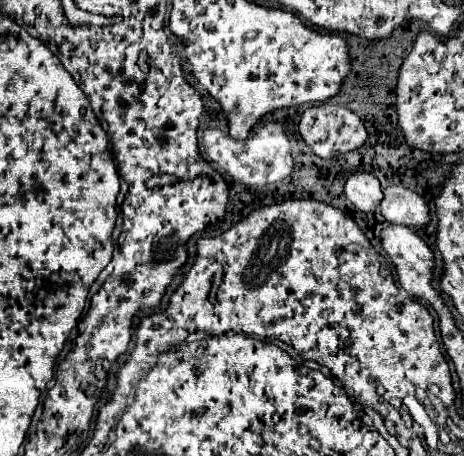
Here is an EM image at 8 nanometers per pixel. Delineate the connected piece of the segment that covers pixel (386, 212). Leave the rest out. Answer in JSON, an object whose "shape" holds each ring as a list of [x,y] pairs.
{"shape":[[[389,186],[383,190],[381,214],[391,224],[403,224],[409,228],[421,228],[429,224],[427,202],[405,186]]]}

